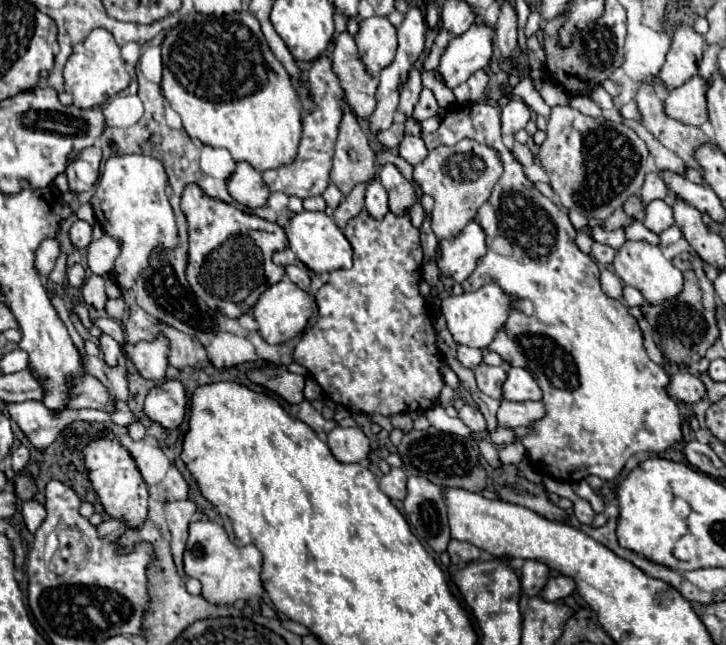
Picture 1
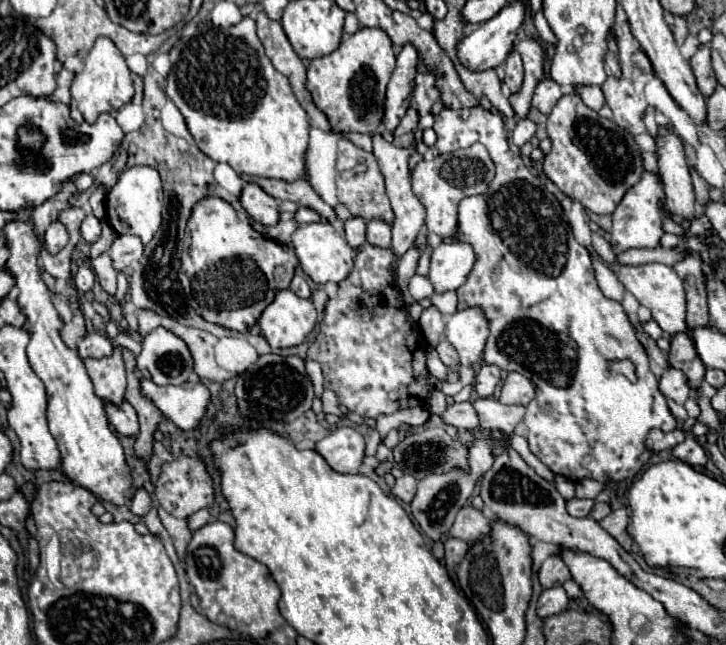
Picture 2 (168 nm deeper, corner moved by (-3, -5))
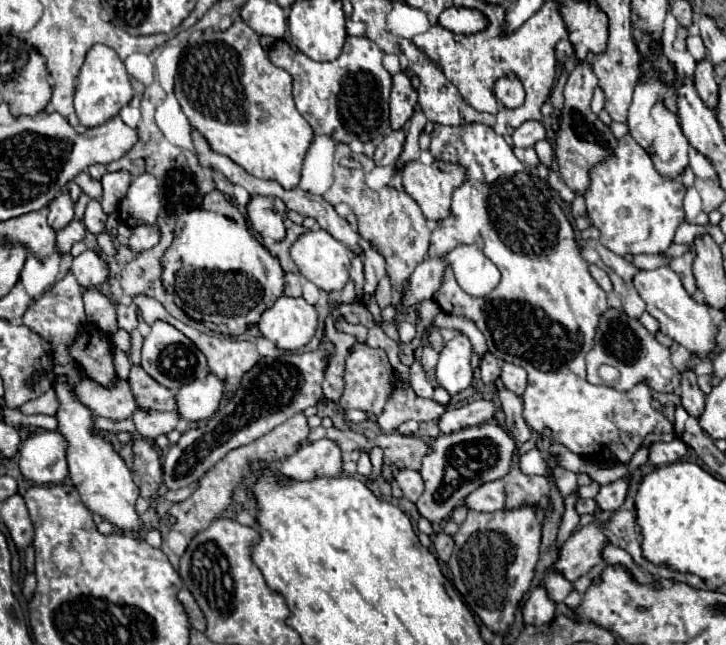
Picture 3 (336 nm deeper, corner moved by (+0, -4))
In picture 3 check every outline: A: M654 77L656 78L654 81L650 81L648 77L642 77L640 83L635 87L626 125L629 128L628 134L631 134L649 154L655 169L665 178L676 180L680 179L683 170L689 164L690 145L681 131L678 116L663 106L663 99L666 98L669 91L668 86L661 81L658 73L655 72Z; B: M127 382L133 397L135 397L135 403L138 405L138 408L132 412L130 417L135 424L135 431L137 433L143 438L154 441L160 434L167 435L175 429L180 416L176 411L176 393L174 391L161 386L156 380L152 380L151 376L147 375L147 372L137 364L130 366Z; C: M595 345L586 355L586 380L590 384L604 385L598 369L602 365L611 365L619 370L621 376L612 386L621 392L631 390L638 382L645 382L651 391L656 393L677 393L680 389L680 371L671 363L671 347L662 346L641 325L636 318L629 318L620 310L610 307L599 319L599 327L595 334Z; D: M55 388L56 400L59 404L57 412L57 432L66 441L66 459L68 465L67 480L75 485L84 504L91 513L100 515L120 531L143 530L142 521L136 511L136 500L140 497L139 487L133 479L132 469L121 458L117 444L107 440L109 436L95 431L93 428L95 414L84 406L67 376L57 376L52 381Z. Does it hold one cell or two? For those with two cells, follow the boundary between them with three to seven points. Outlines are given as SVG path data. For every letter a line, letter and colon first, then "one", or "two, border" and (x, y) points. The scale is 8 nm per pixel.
A: one
B: two, border (138, 408), (157, 410), (175, 411)
C: one
D: one

